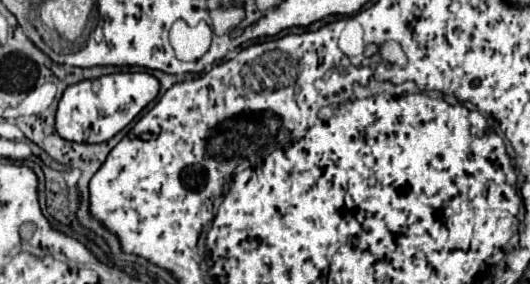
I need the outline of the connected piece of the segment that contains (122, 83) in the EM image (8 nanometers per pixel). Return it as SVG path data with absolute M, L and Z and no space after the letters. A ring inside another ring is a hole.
M119 72L67 86L57 106L57 132L71 142L107 142L121 132L159 94L159 82L147 72Z

